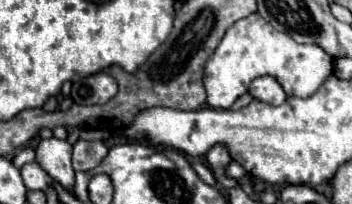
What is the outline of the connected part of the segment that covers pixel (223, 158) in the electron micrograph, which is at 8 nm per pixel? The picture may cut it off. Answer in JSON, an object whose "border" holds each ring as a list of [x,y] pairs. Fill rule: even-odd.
{"border":[[[220,144],[212,146],[212,150],[206,154],[206,160],[208,160],[208,164],[212,166],[216,180],[218,180],[224,188],[232,188],[232,186],[236,186],[236,180],[224,176],[224,166],[232,160],[230,154],[228,154],[228,148],[226,148],[226,146],[220,146]]]}

